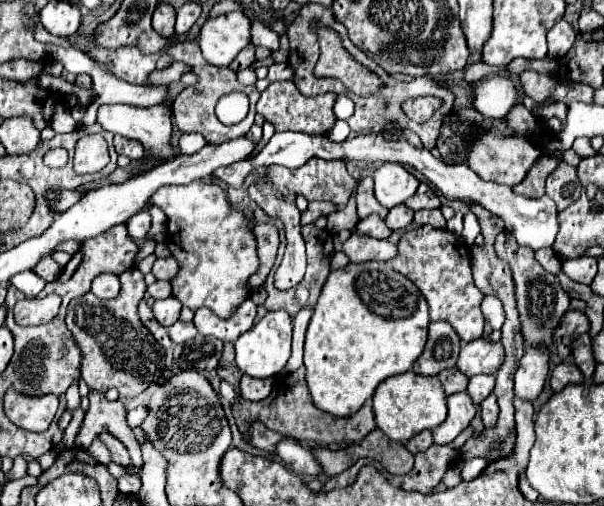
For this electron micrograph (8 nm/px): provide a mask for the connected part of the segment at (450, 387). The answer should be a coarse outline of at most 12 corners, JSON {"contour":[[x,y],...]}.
{"contour":[[458,368],[440,372],[446,396],[466,390],[468,378]]}

